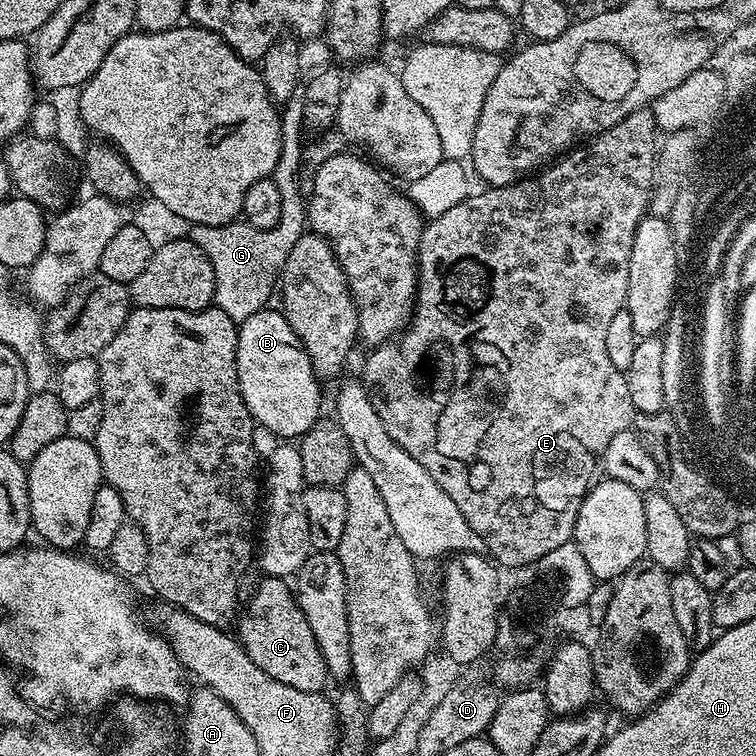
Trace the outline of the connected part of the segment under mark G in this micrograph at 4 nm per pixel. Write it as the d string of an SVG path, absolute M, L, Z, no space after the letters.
M296 189L288 192L288 204L282 204L282 218L273 228L263 232L247 222L233 222L218 228L211 228L205 224L195 225L191 229L190 238L210 258L210 266L214 266L214 278L216 279L215 307L222 309L230 318L237 322L250 318L250 314L258 314L269 307L274 296L274 277L280 267L286 262L286 254L294 250L294 242L303 236L306 231L306 200L296 200Z

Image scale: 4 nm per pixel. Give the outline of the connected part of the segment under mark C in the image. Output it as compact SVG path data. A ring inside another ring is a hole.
M265 575L261 580L256 593L248 600L248 612L241 611L238 616L241 646L250 654L254 666L266 670L270 678L278 678L278 682L286 682L286 686L294 686L294 690L324 692L324 683L330 680L326 662L306 615L299 608L295 591L284 578Z

